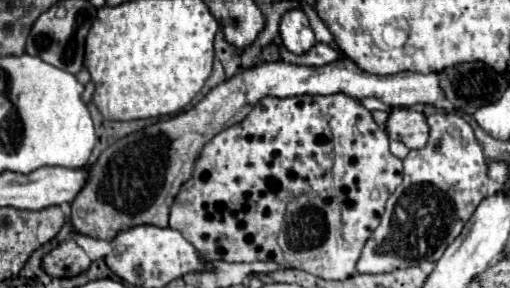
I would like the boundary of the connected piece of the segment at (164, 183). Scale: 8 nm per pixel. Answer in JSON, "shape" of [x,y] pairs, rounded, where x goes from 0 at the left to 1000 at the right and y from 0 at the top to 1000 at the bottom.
{"shape":[[[686,201],[627,236],[576,229],[565,215],[502,222],[498,236],[475,243],[451,278],[416,306],[380,375],[353,389],[329,417],[314,417],[282,451],[259,458],[247,479],[224,493],[216,514],[208,514],[188,556],[188,569],[176,583],[176,611],[165,660],[141,701],[141,792],[161,819],[220,833],[235,799],[259,785],[329,785],[337,694],[353,667],[357,639],[376,618],[376,583],[408,486],[416,486],[424,465],[451,444],[455,431],[478,417],[518,333],[573,340],[592,326],[639,333],[659,319],[675,319],[706,347],[718,333],[733,333],[776,375],[847,361],[871,340],[855,257],[784,250],[769,264],[741,264],[706,243]]]}

